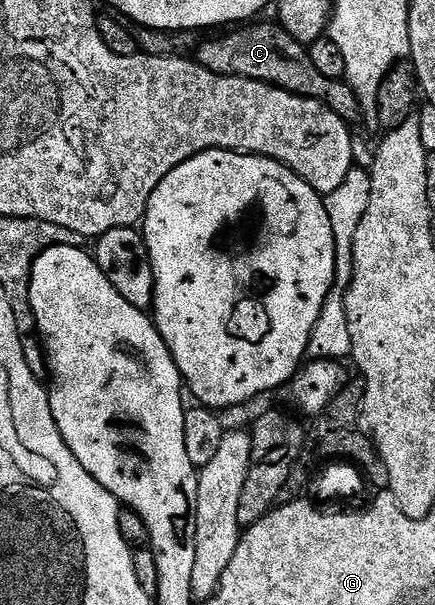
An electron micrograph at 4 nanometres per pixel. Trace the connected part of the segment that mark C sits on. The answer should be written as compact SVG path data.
M262 22L259 26L250 25L254 24L246 24L241 28L219 33L222 34L219 38L208 39L196 55L198 65L220 76L266 82L269 86L323 102L347 124L354 124L354 121L362 118L360 100L356 100L356 92L352 92L349 84L341 78L323 76L312 64L309 49L293 39L283 26L274 22Z

